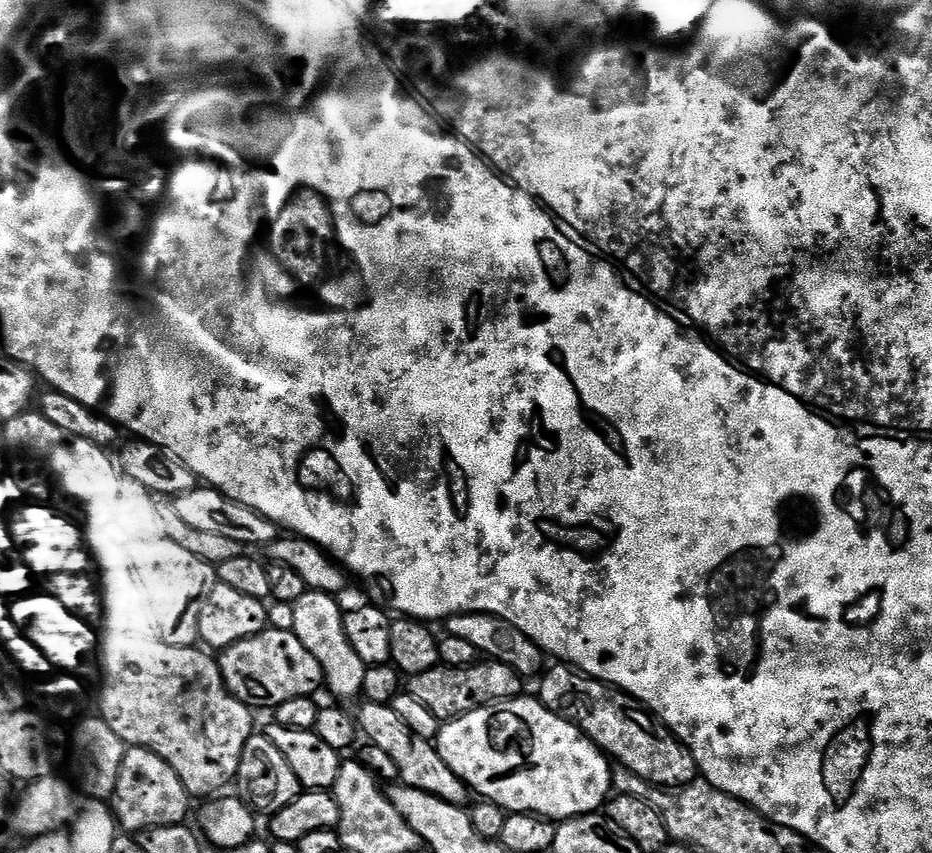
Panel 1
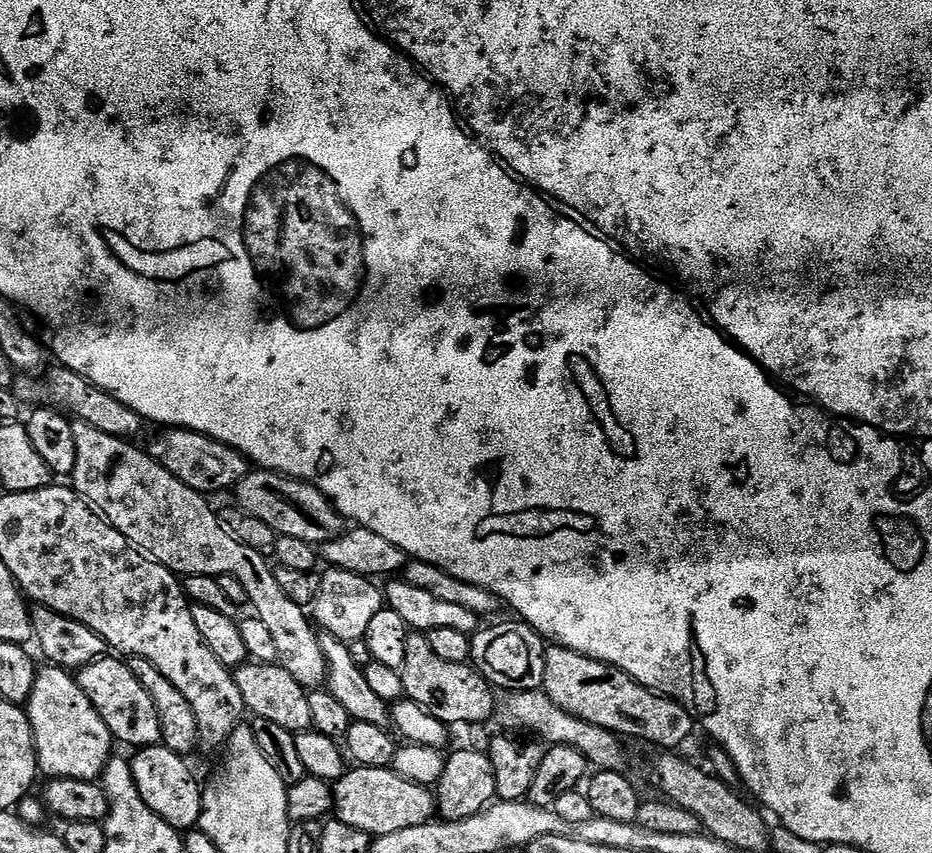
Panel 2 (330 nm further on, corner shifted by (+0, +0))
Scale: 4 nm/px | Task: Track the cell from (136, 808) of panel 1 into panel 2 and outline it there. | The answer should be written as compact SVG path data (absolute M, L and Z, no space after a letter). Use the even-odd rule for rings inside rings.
M163 746L141 748L131 757L130 763L138 794L158 818L177 830L192 830L199 825L202 814L202 784L196 781L192 768L185 757Z

